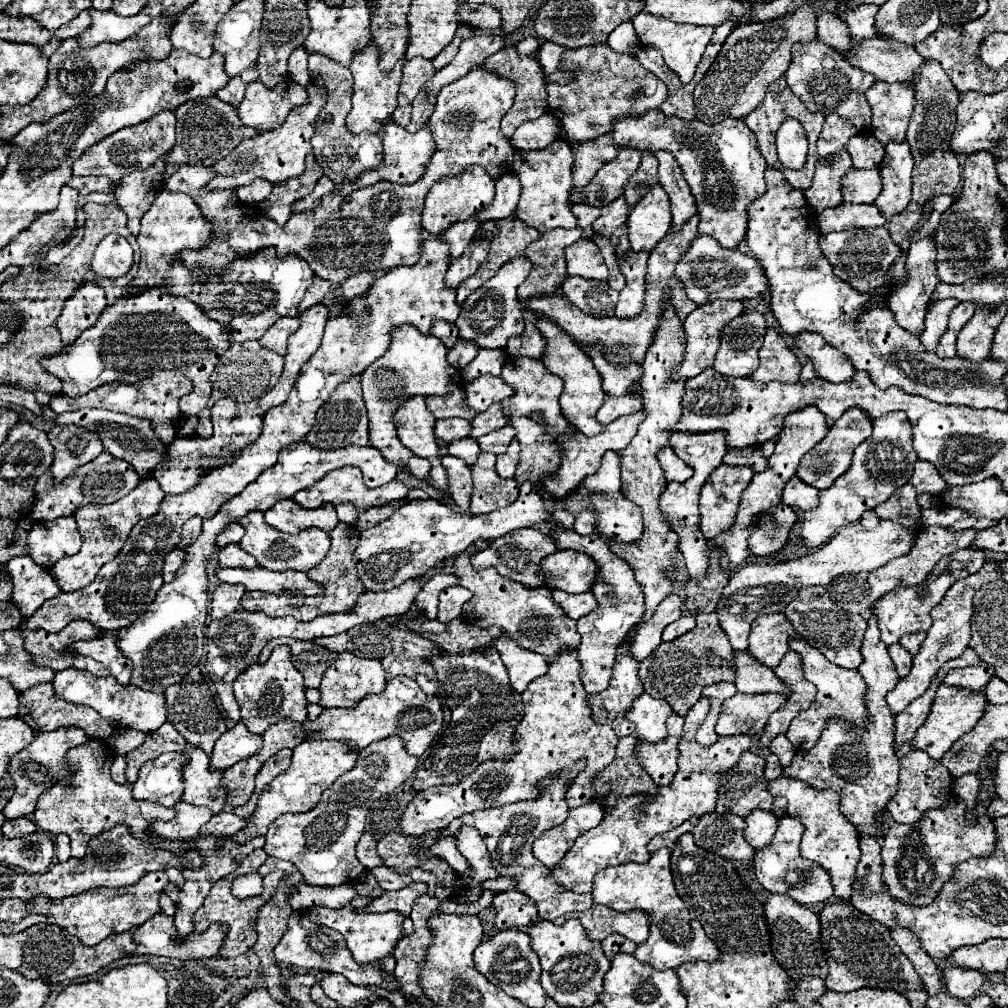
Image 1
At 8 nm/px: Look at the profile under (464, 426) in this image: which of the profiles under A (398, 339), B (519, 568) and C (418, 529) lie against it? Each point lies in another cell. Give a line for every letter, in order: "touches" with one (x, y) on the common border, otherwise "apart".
A: apart
B: apart
C: apart

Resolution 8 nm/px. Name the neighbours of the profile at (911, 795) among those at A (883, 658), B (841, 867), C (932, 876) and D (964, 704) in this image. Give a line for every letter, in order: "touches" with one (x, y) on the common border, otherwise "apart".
A: touches (896, 784)
B: apart
C: touches (919, 818)
D: touches (926, 752)

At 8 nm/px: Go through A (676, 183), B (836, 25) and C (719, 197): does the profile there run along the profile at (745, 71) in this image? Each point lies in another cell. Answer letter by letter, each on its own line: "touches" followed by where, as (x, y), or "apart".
A: apart
B: touches (816, 28)
C: touches (717, 122)

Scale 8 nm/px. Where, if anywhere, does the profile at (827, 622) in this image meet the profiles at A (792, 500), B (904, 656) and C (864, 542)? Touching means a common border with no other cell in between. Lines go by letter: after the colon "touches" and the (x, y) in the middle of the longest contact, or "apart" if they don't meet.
A: apart
B: apart
C: touches (786, 604)

